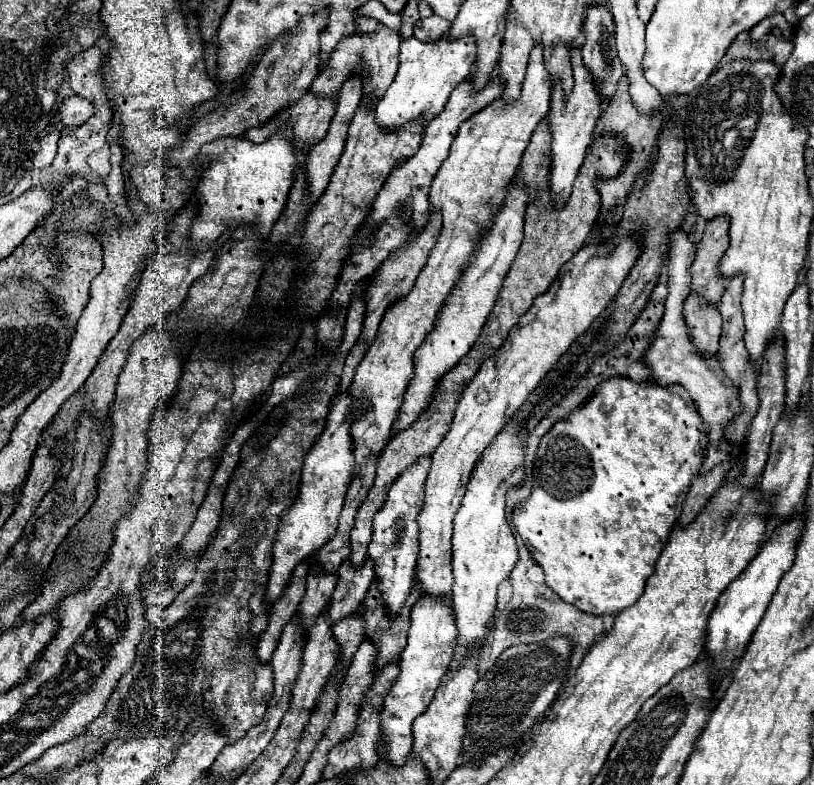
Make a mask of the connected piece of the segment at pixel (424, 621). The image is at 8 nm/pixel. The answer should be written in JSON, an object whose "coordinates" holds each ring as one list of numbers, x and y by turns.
{"coordinates":[[423,596,413,608,411,608,411,620,409,620,409,632,407,632,407,646,399,660,399,676,395,684,391,686,389,694,385,696,383,708,379,712,381,718,381,746,383,746,383,762,403,766,411,754,413,746,413,734,411,724,413,720,427,710,437,686,441,684,441,678,447,672,449,662,453,660,453,648,457,640,457,626,453,608,445,604,443,600,431,600,429,596]]}

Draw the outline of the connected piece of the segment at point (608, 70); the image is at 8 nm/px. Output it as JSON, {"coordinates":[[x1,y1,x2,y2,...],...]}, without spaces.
{"coordinates":[[593,6,587,10,587,18,585,18,585,44,581,48,581,54,583,54,583,64,585,68,589,70,593,82,595,82,595,88,601,96,601,110,605,110,611,102,611,98,615,96,615,90,619,86,619,78,625,76,625,70,623,70,623,64,619,62,619,56,617,56,617,48,615,48,615,26,613,26,613,18,611,18,611,12,603,6]]}

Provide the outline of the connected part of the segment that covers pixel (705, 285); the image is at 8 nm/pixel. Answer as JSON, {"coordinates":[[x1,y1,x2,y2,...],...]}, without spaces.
{"coordinates":[[715,218,707,222,691,264,691,292,703,296,709,304,719,304,719,298,725,290,725,280,717,268,723,252,729,246,727,226,727,218]]}

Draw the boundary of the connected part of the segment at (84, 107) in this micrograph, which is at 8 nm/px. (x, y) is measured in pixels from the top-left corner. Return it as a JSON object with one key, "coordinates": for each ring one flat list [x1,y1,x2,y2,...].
{"coordinates":[[79,96,63,100,63,104,59,106,59,116,65,126,79,126,91,114,93,114,93,104,87,102,85,98,79,98]]}

